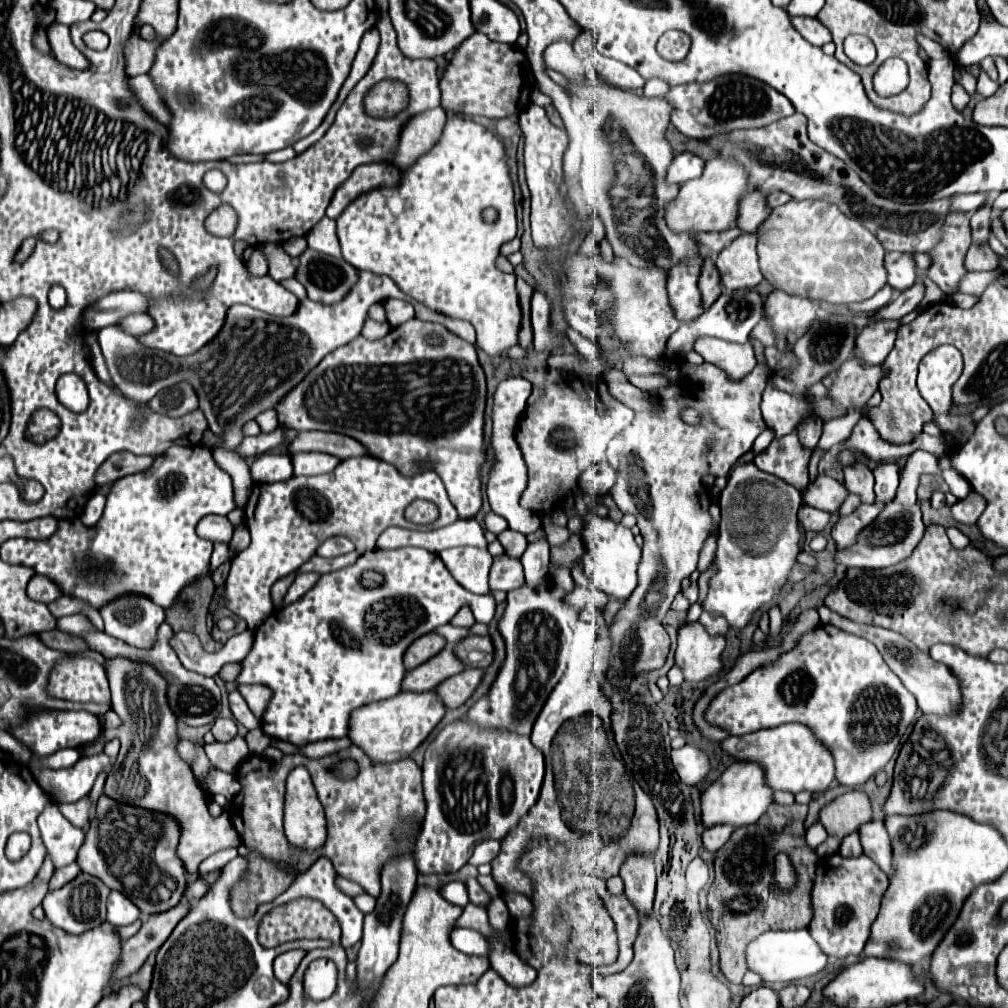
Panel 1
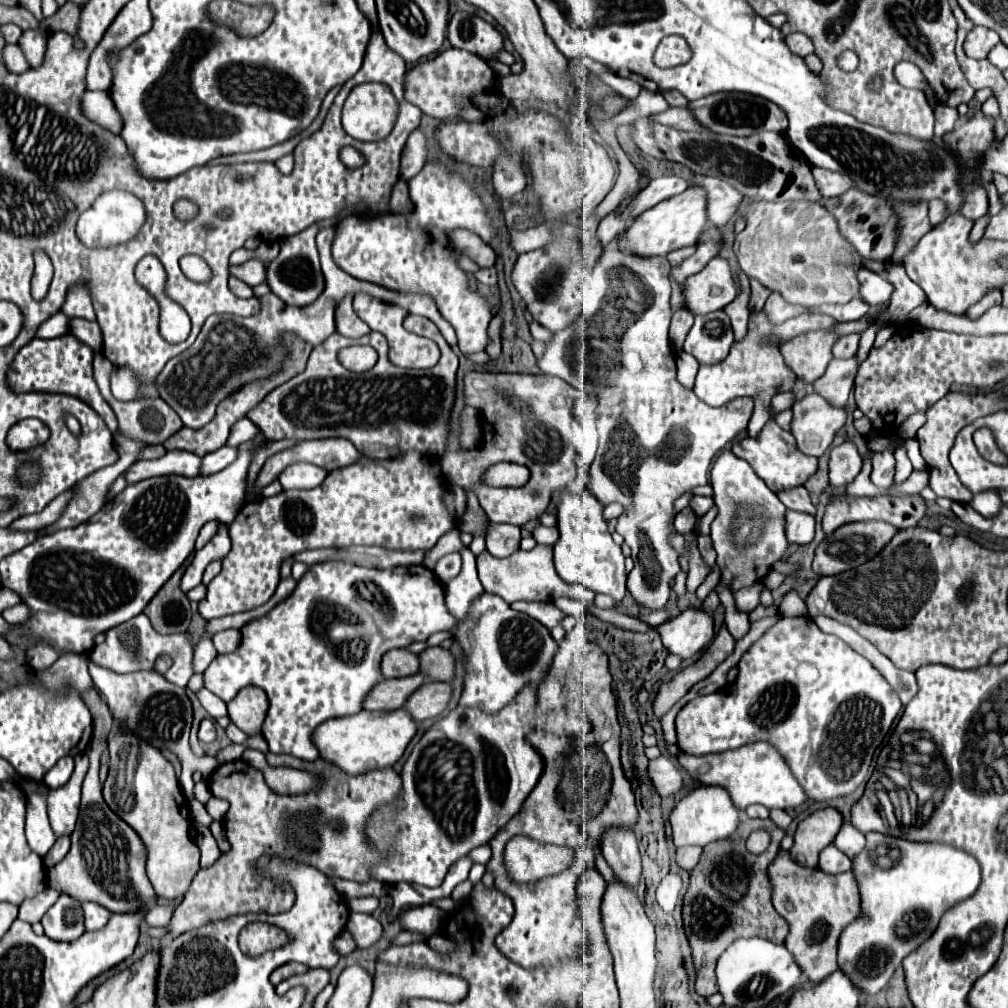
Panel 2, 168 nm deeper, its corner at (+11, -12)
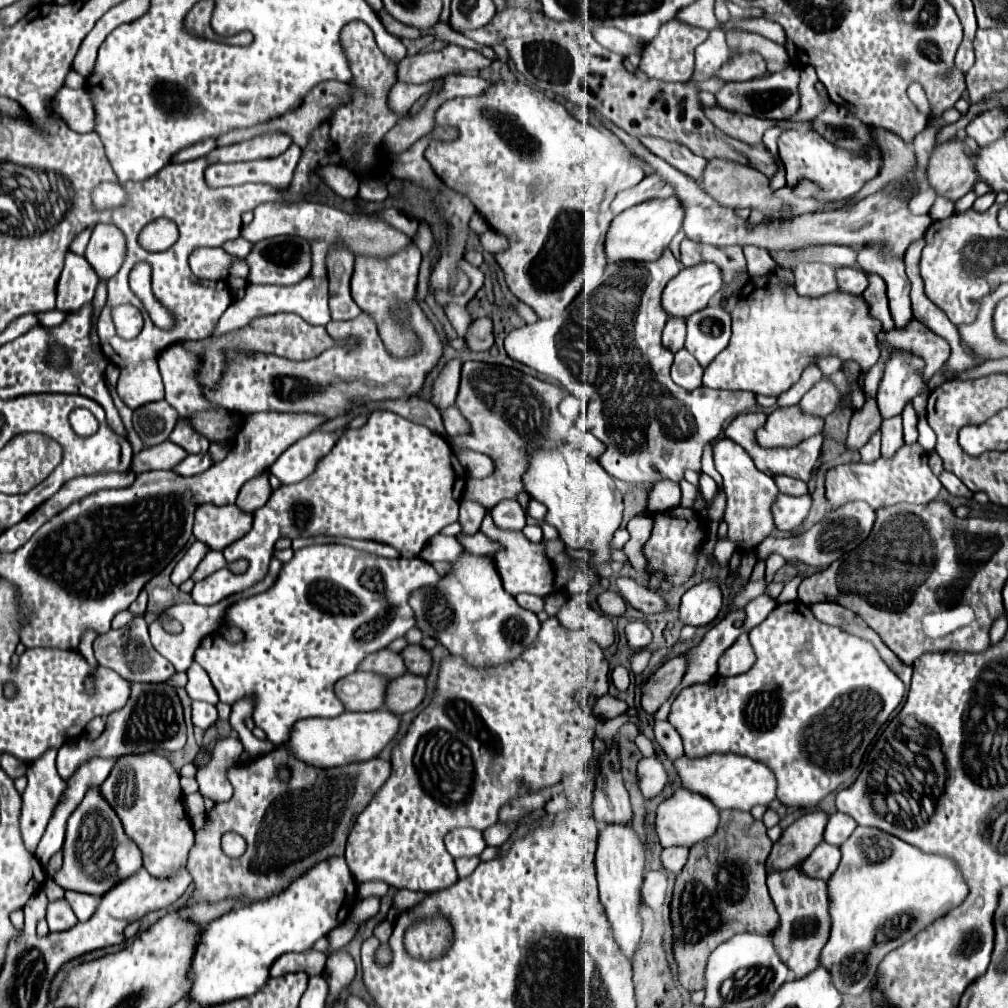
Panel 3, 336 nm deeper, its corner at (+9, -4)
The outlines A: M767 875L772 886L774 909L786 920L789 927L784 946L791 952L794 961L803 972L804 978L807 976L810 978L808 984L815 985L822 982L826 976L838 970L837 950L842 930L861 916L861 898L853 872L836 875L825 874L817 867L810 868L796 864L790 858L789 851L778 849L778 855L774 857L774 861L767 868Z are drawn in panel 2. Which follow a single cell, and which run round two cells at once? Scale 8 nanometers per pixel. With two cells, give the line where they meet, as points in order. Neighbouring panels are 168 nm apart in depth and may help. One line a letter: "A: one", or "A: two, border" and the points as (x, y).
A: one

